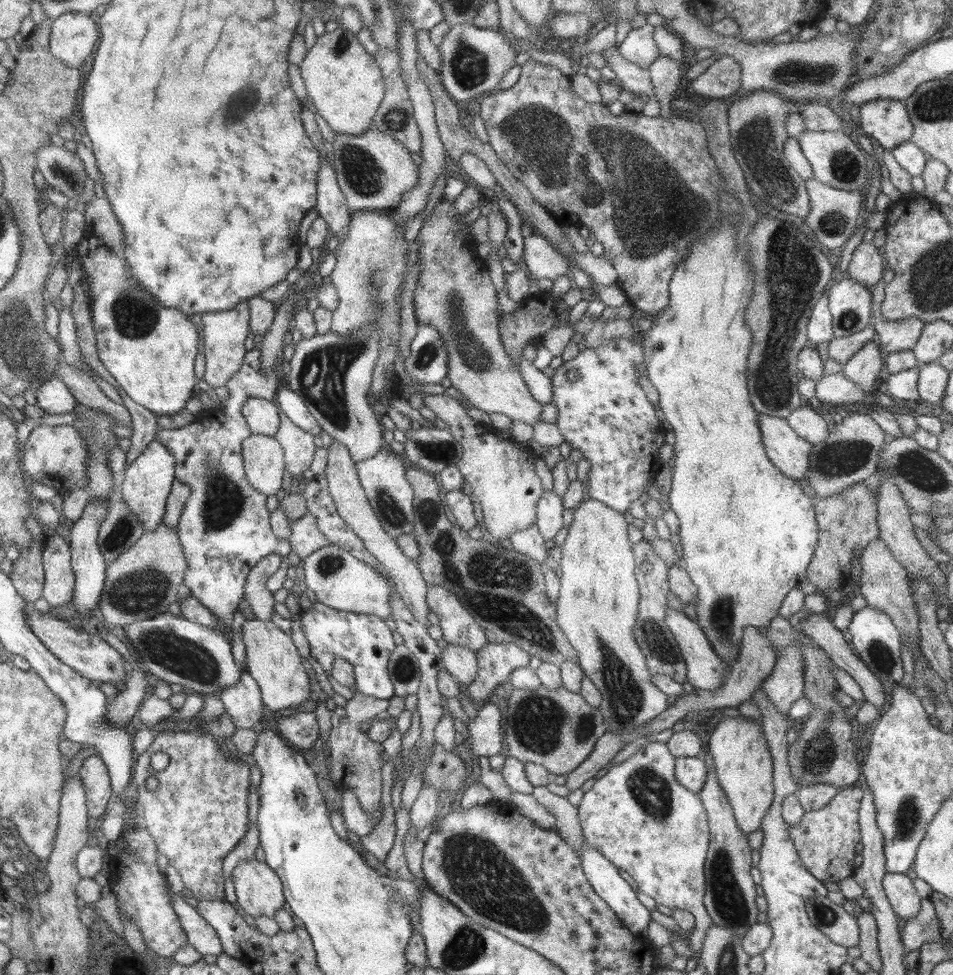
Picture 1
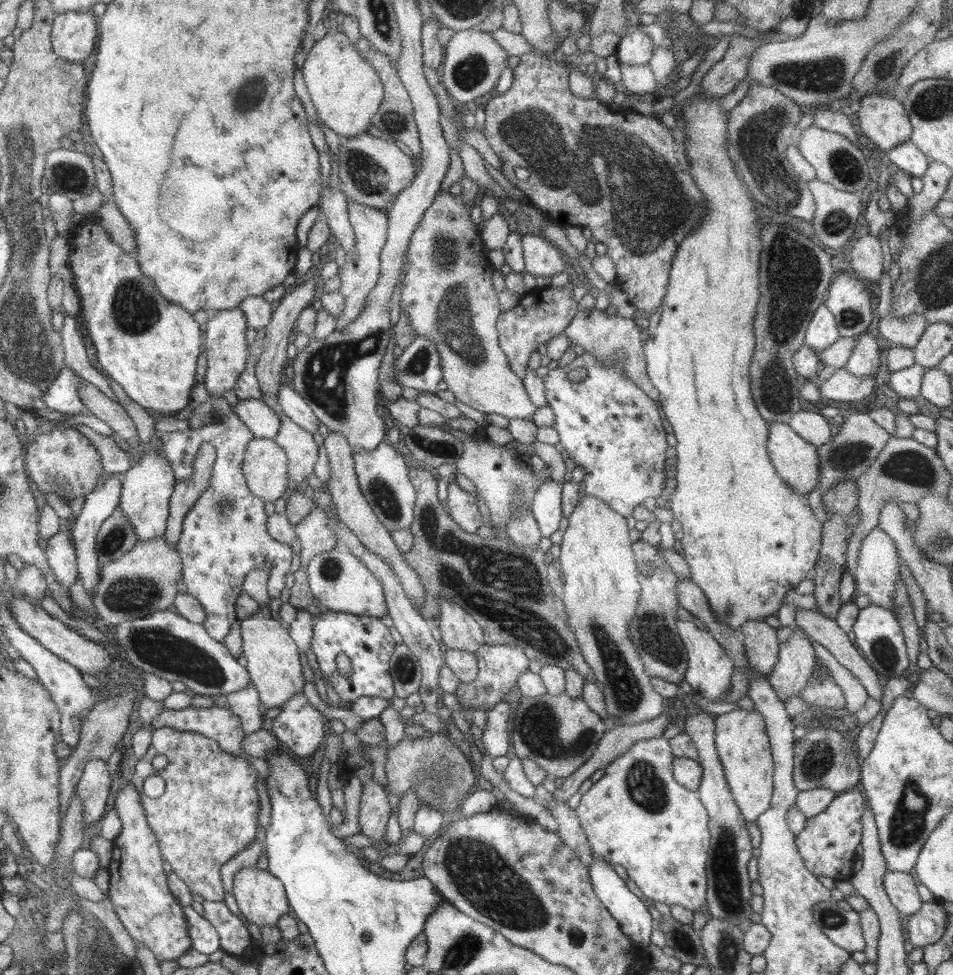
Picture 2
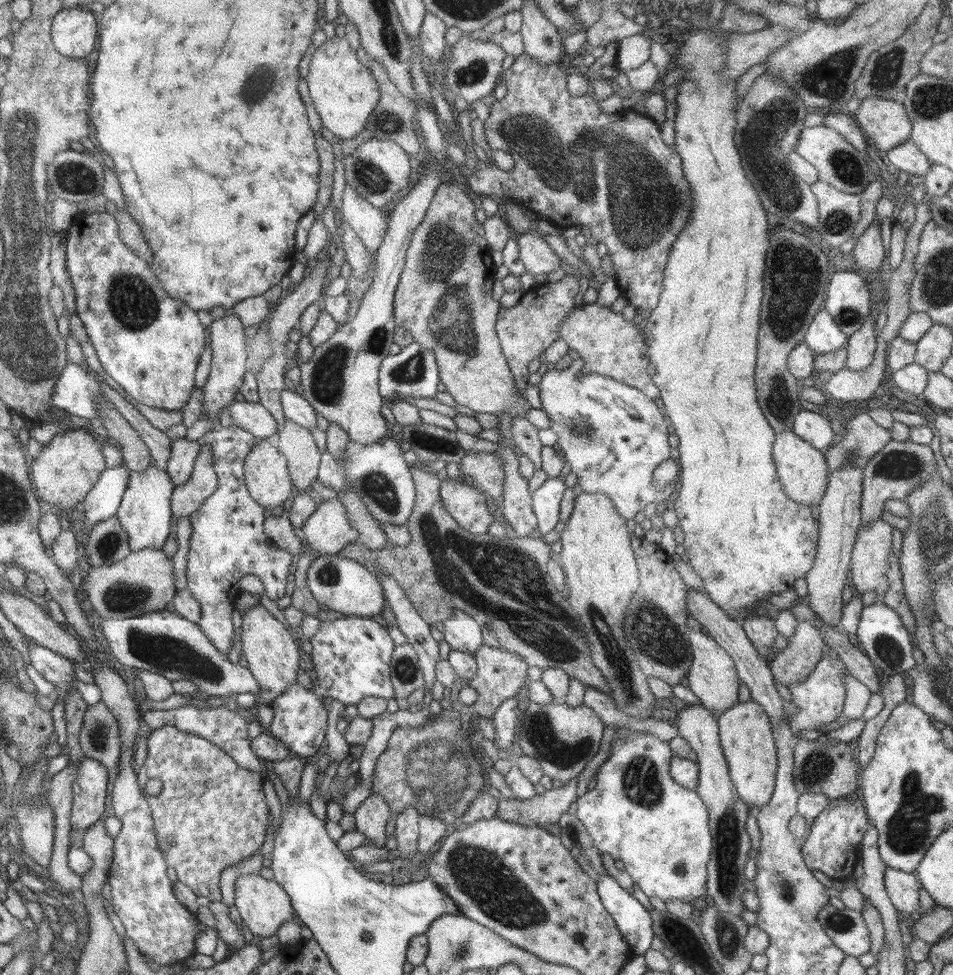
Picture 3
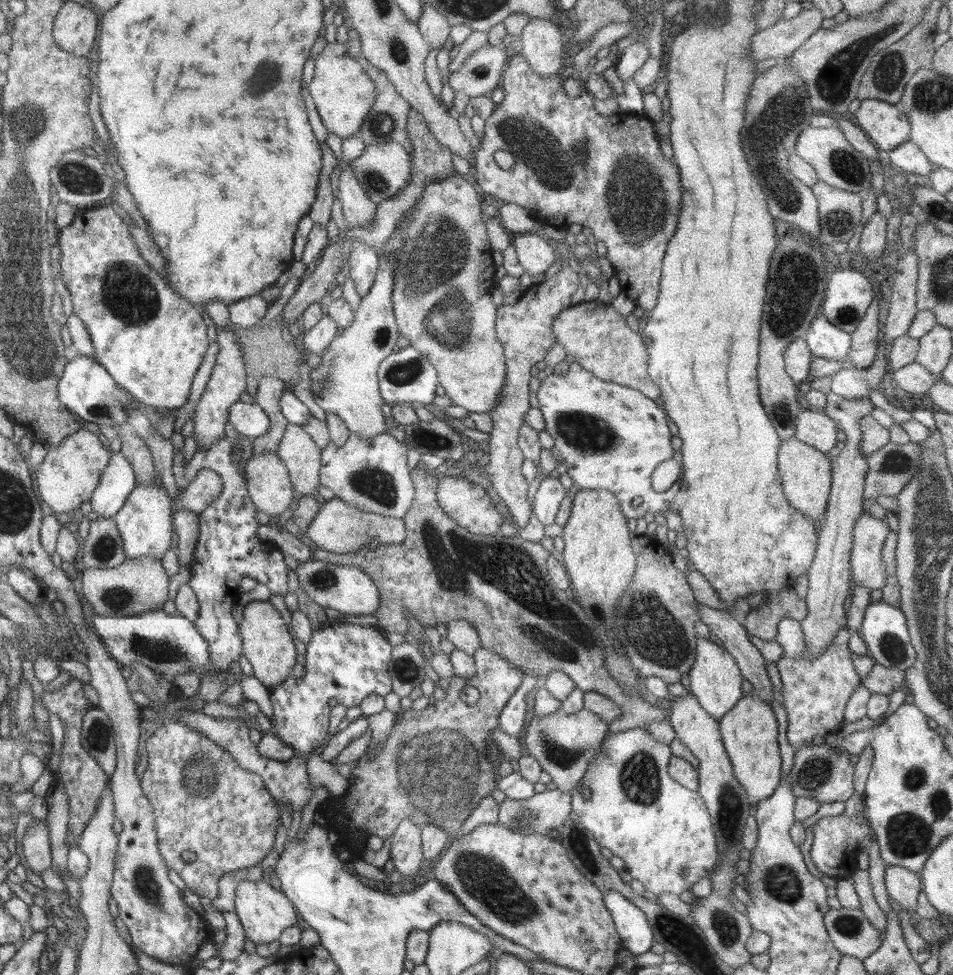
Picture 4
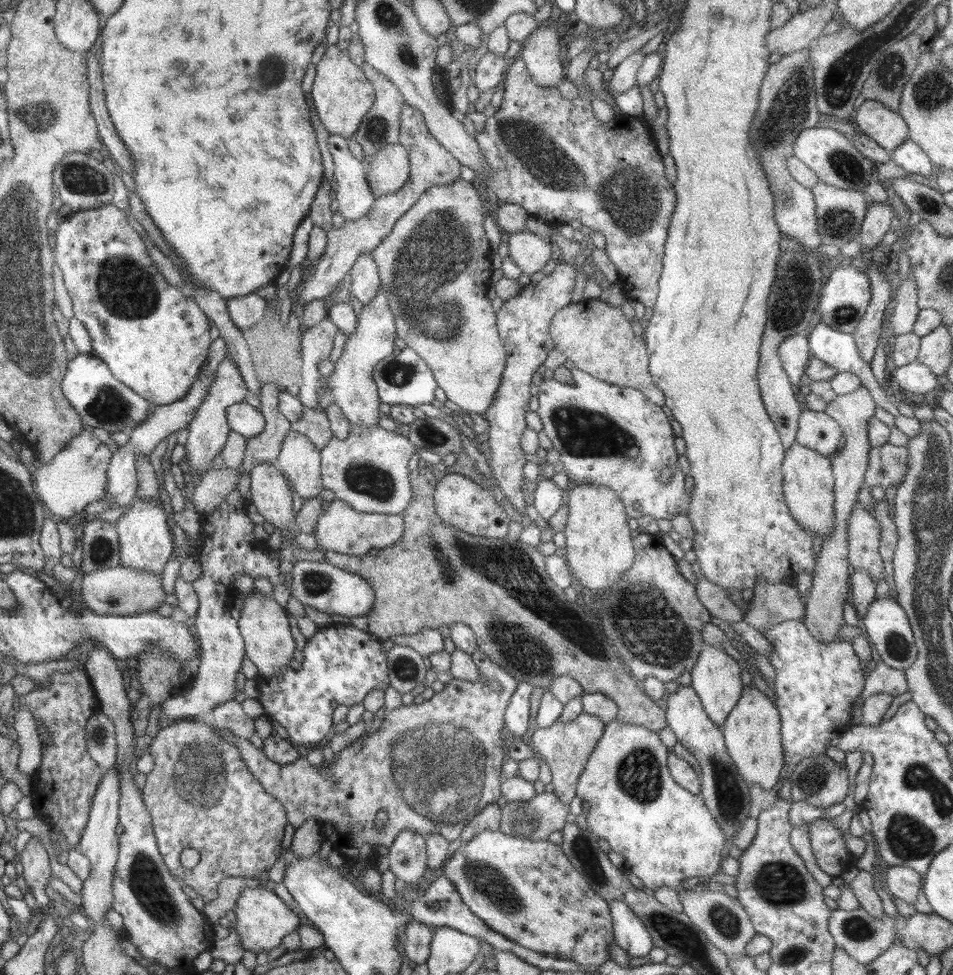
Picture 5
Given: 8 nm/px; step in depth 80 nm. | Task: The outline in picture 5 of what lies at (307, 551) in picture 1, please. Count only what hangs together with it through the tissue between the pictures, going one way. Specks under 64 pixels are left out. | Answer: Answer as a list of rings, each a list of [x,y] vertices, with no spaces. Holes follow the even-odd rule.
[[[335,498],[320,515],[313,536],[322,550],[362,556],[372,548],[384,549],[398,542],[404,533],[403,515],[376,514],[354,510],[347,502]]]

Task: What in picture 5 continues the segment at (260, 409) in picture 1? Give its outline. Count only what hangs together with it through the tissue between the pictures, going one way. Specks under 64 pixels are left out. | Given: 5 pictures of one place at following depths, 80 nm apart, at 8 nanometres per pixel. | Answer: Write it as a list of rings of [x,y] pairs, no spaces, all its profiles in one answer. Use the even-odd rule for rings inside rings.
[[[245,400],[226,409],[229,427],[247,439],[260,434],[265,427],[264,415]]]

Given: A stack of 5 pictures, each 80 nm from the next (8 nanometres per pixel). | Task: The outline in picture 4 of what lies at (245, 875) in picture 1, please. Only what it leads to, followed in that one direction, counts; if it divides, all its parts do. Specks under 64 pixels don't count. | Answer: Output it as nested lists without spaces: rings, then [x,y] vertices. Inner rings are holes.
[[[267,879],[254,882],[243,880],[236,886],[235,912],[244,928],[245,938],[254,944],[266,944],[278,940],[284,930],[297,924],[298,916],[295,906],[281,891],[274,889]]]

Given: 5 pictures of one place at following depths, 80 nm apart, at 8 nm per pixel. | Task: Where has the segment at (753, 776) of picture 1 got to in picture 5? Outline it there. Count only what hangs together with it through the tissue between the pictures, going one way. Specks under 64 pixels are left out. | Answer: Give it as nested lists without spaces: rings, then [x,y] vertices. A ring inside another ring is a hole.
[[[753,684],[744,686],[721,731],[728,754],[736,763],[740,776],[749,786],[760,785],[765,792],[769,791],[779,781],[783,769],[781,718],[777,706]]]

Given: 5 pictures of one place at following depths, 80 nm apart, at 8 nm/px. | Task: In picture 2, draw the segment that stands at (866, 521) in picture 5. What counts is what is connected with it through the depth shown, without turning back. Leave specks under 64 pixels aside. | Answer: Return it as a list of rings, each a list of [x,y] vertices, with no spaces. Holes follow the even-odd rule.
[[[882,527],[873,528],[873,530],[864,538],[860,555],[858,556],[858,564],[854,572],[854,579],[858,593],[867,596],[871,605],[883,607],[895,614],[898,607],[894,607],[894,590],[896,590],[895,580],[900,577],[900,566],[894,542]]]

